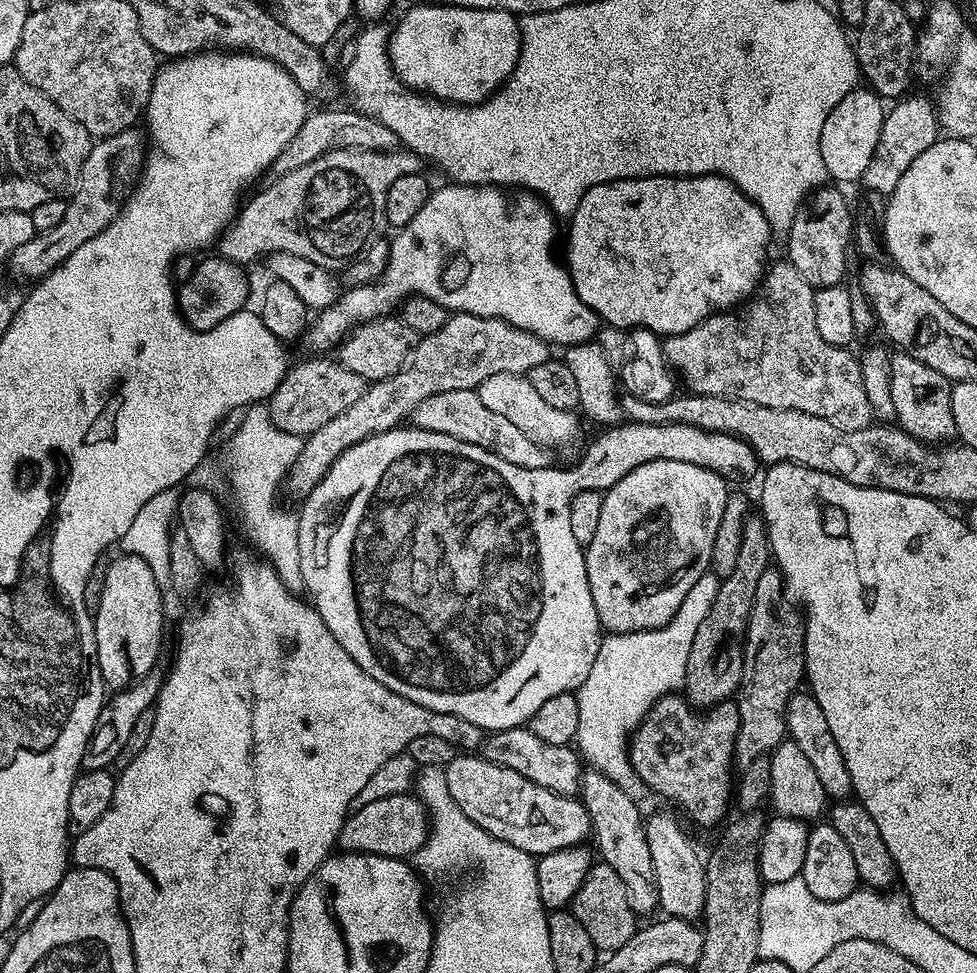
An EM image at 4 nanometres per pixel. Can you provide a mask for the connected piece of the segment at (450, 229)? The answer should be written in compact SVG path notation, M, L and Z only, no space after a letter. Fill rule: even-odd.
M448 182L445 185L437 192L436 189L429 191L422 210L418 210L418 214L414 214L414 218L410 218L410 222L406 222L406 226L395 233L396 237L391 237L388 265L382 279L349 287L341 300L335 302L336 284L332 281L333 273L329 269L285 252L273 252L267 257L266 264L275 279L286 282L309 309L324 308L320 317L311 321L306 332L306 339L320 351L317 353L327 353L324 352L327 348L335 349L357 324L389 315L393 311L392 304L399 305L411 295L430 298L430 302L438 302L438 306L447 308L452 314L465 312L486 319L502 319L552 346L591 341L601 331L602 321L594 310L590 310L590 306L586 306L586 302L582 302L582 298L578 298L567 267L561 261L559 264L552 253L558 220L543 199L535 194L509 194L505 189L490 184Z

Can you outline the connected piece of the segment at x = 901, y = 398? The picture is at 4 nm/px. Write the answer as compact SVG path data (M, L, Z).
M900 350L892 357L893 380L890 384L891 397L899 427L918 440L925 442L948 442L957 435L954 414L951 413L953 381L947 380L938 370L926 366L908 350Z

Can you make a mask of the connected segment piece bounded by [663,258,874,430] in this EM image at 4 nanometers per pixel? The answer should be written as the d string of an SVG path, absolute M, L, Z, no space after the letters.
M780 258L780 261L773 263L771 267L767 269L764 273L763 280L760 281L759 288L756 289L755 292L752 293L751 296L748 297L747 300L744 301L743 304L729 310L726 312L714 312L712 315L707 316L705 320L702 321L698 326L694 326L690 330L686 330L682 334L678 334L677 336L669 336L667 339L663 341L664 346L664 356L668 359L668 366L672 369L673 373L682 381L683 387L684 384L689 393L695 394L697 396L721 396L722 398L726 398L727 400L745 400L746 402L754 402L758 406L770 406L771 408L789 408L790 410L802 410L806 414L814 414L818 418L826 418L827 420L831 420L840 428L845 428L846 430L862 430L863 428L869 427L873 423L873 410L870 406L870 401L867 398L866 387L863 385L863 376L862 370L860 369L860 361L854 355L851 356L851 351L848 348L839 348L838 346L830 346L830 342L826 342L822 338L822 334L818 334L818 325L814 322L814 298L816 297L814 289L810 286L810 282L806 282L806 278L802 278L802 274L798 274L798 269L793 266L793 264L789 264L787 259Z

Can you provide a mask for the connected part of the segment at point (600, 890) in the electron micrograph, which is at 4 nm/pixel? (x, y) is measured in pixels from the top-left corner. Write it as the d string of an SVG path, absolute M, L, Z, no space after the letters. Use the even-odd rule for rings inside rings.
M603 862L593 863L582 886L578 886L578 894L574 894L570 911L578 918L578 922L582 922L586 934L590 934L590 942L594 942L594 946L604 954L611 954L622 946L626 946L626 942L630 942L630 938L636 933L638 927L638 921L636 921L638 914L630 906L630 898L626 894L626 885L623 884L621 875L618 874L618 870L614 870L614 866Z

